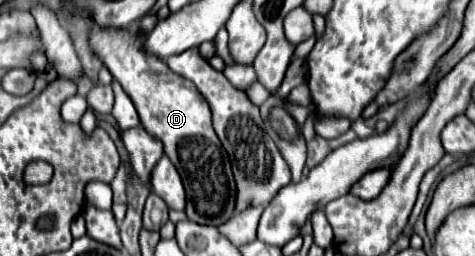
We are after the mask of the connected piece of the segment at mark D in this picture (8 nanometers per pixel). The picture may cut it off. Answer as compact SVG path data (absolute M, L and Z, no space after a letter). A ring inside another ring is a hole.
M91 27L93 51L101 57L113 79L123 85L125 93L135 103L143 127L161 139L165 145L165 155L183 177L187 191L187 217L199 225L219 227L227 223L235 213L237 185L231 163L223 155L225 149L211 125L211 107L205 103L203 95L191 81L169 71L161 59L149 59L149 55L141 55L141 51L137 51L141 39L145 37L125 29L101 31L101 27Z

